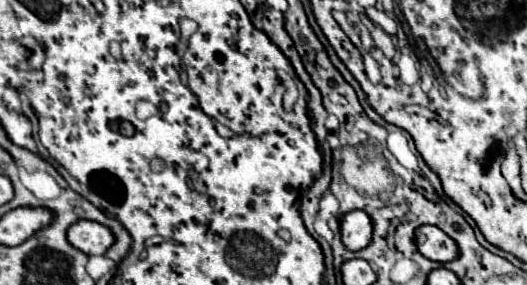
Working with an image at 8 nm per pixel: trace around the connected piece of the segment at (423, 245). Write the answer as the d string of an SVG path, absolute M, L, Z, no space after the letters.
M421 225L415 231L415 241L419 251L431 261L449 263L459 257L459 245L435 225Z

